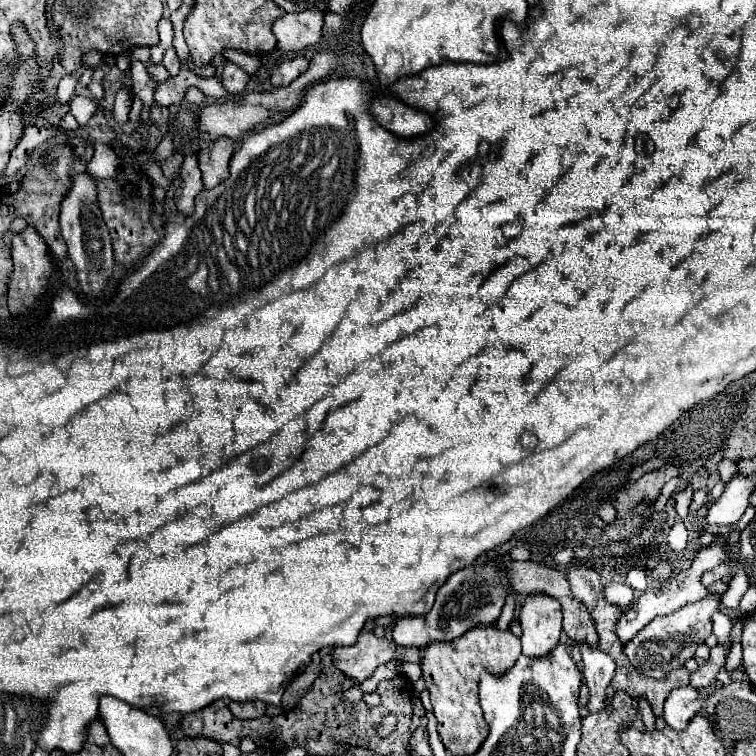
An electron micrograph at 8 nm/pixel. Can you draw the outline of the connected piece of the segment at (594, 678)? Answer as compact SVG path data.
M576 644L582 654L582 674L590 688L590 712L598 712L606 706L606 688L614 676L616 664L614 658L606 652L600 652L598 648L590 648L590 644Z

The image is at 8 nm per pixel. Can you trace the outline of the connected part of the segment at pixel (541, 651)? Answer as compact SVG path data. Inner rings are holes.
M528 596L518 618L522 626L522 654L546 656L560 640L562 610L552 596Z

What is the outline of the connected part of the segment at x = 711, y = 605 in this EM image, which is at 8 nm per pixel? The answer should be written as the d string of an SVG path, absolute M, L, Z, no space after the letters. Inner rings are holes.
M708 594L704 600L686 604L668 616L654 618L650 624L646 624L646 628L642 628L642 632L638 632L638 636L626 644L626 656L630 664L650 678L664 678L670 670L680 668L712 634L712 614L720 610L720 600L720 594Z

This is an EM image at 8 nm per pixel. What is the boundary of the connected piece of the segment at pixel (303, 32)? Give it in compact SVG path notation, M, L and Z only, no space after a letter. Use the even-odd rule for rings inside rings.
M318 8L278 18L272 26L278 52L282 56L288 56L316 46L322 38L322 20L324 14Z

